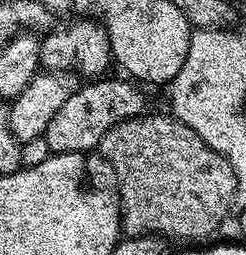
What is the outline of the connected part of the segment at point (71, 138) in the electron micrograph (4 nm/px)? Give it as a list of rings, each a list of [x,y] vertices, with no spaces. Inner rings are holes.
[[[96,78],[85,86],[77,87],[76,92],[66,98],[66,102],[58,109],[58,114],[50,118],[50,126],[46,126],[43,137],[48,143],[48,151],[52,154],[62,152],[91,153],[99,149],[100,139],[118,122],[130,120],[134,116],[145,115],[144,96],[131,79],[108,80]]]

